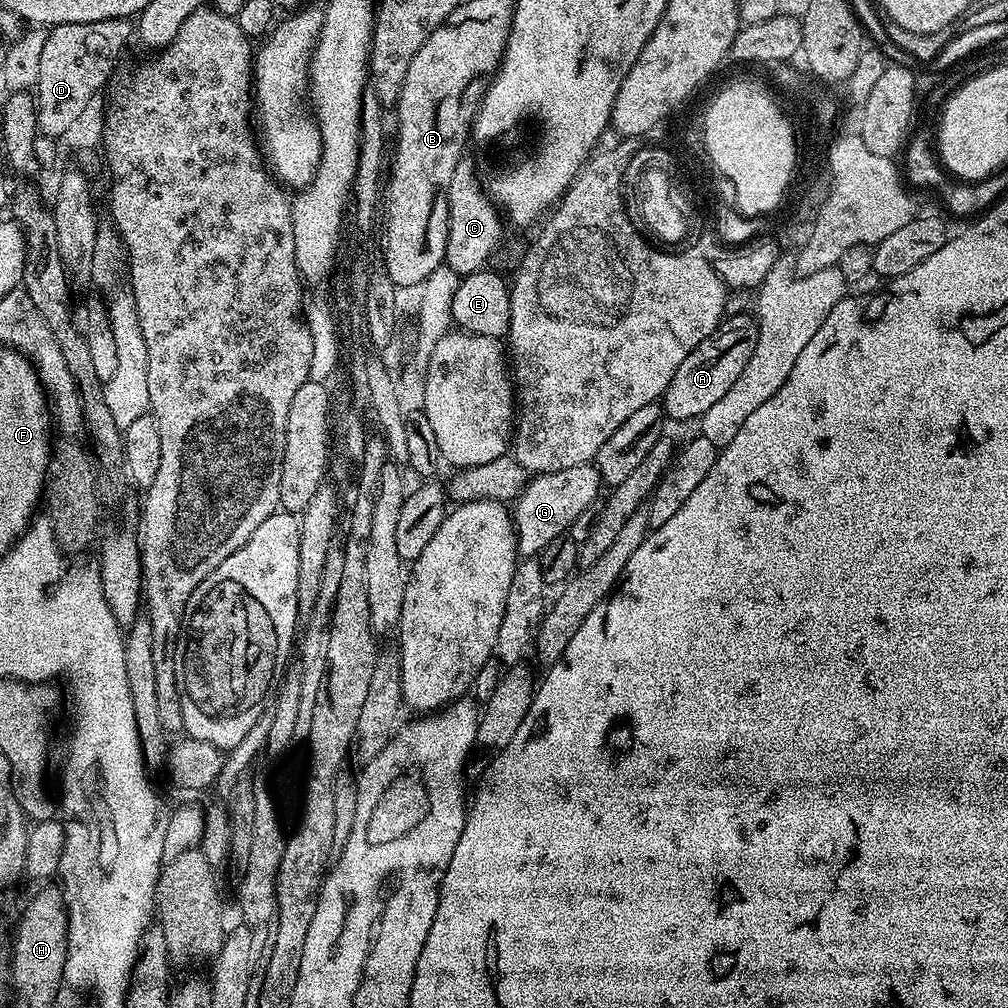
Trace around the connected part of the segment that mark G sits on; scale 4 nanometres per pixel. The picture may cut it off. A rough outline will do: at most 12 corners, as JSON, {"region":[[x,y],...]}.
{"region":[[595,463],[533,475],[511,509],[517,553],[539,557],[597,503]]}

